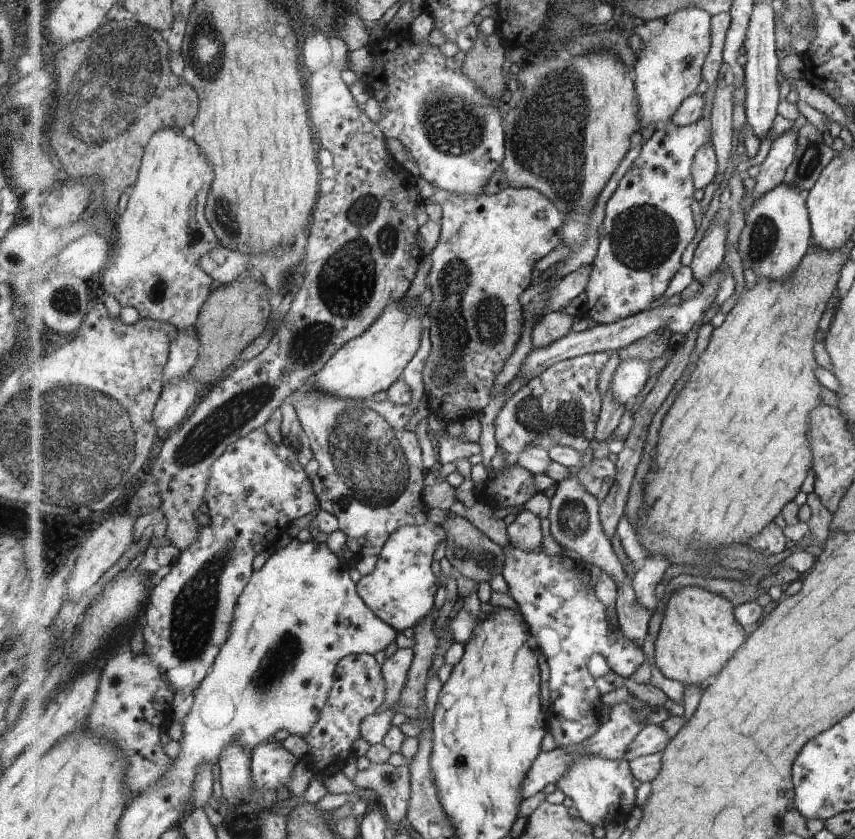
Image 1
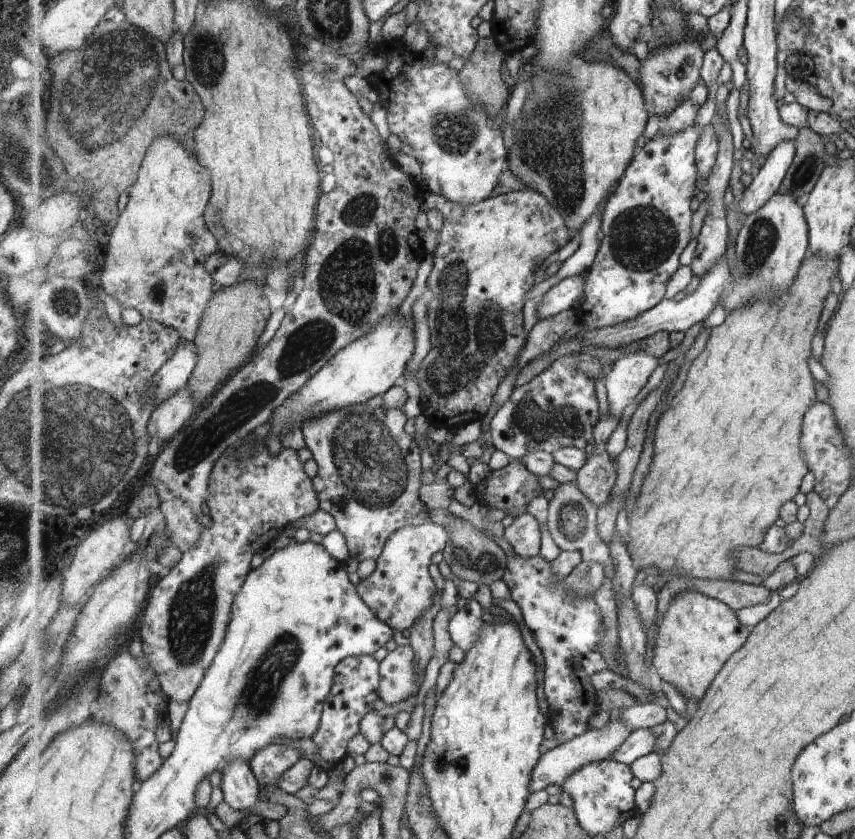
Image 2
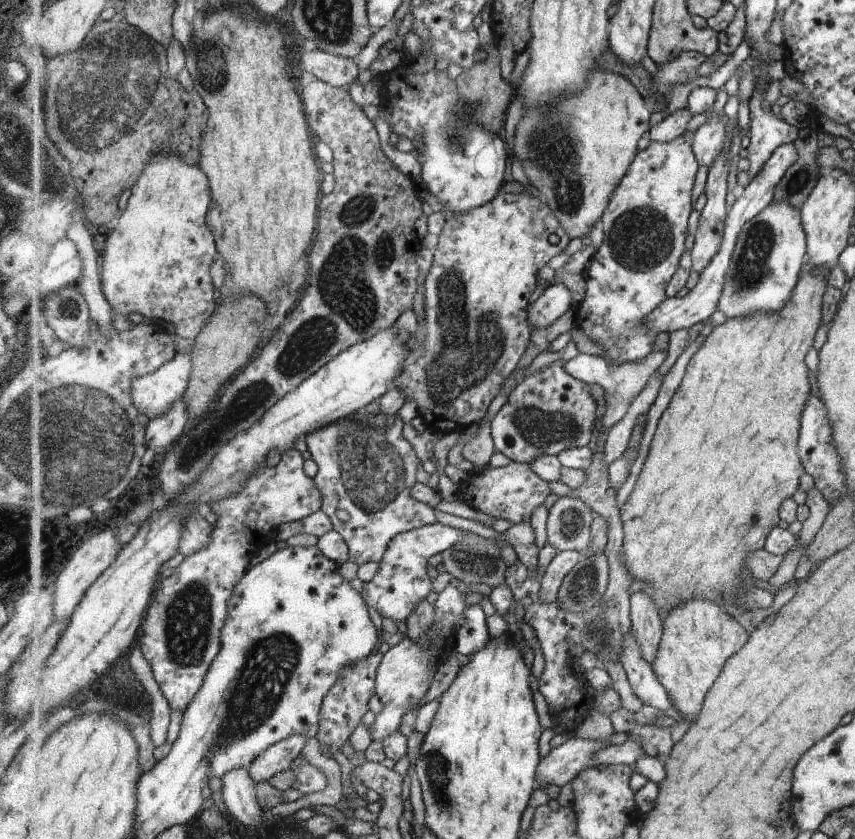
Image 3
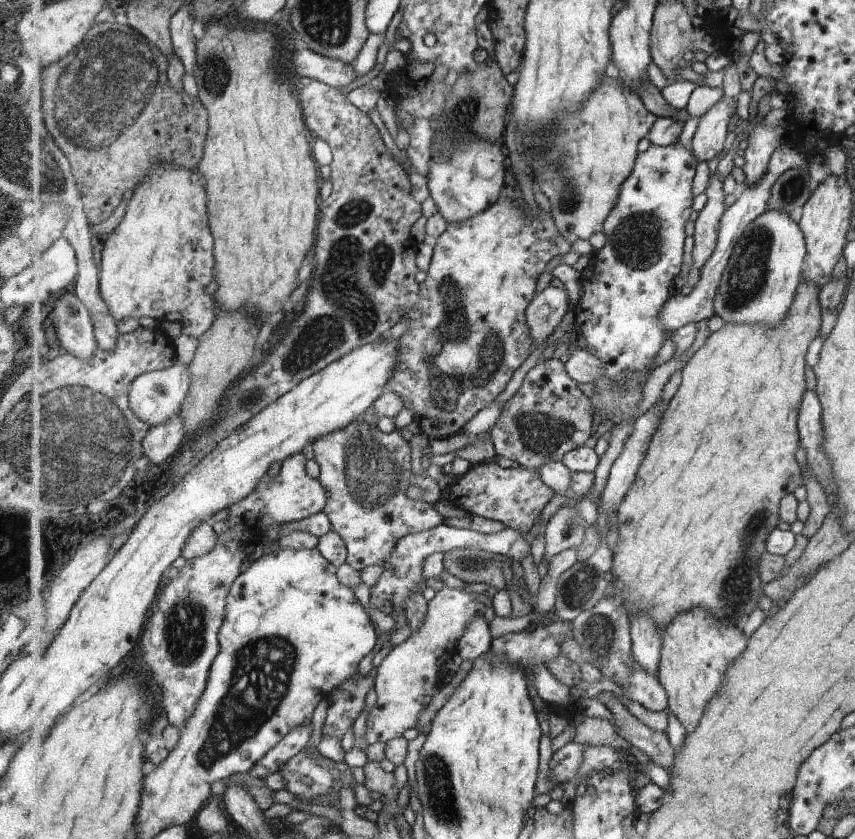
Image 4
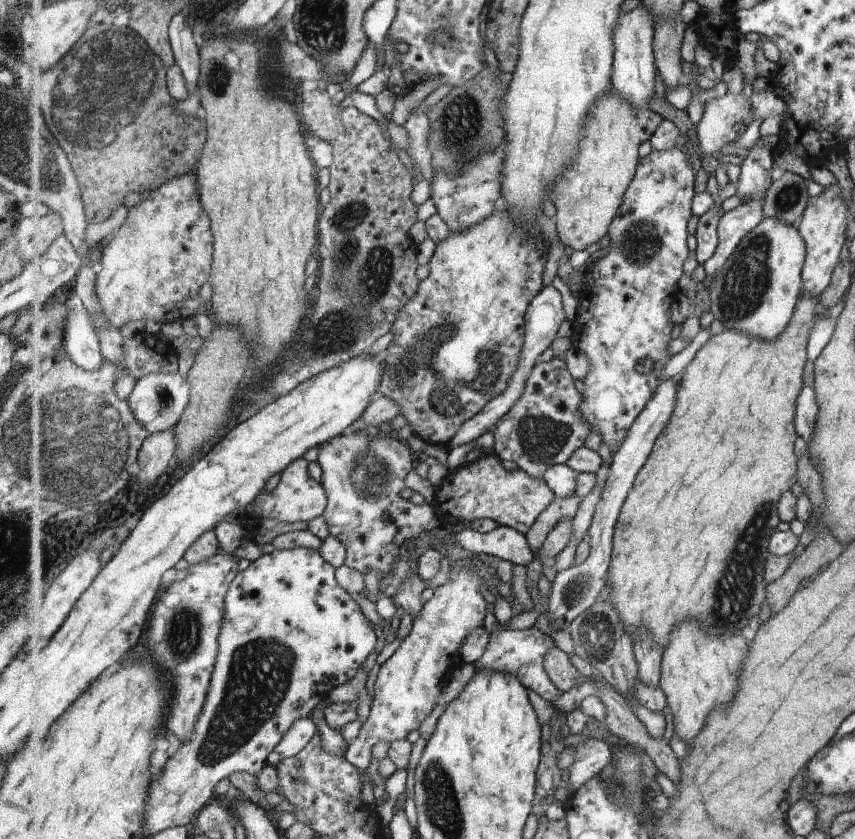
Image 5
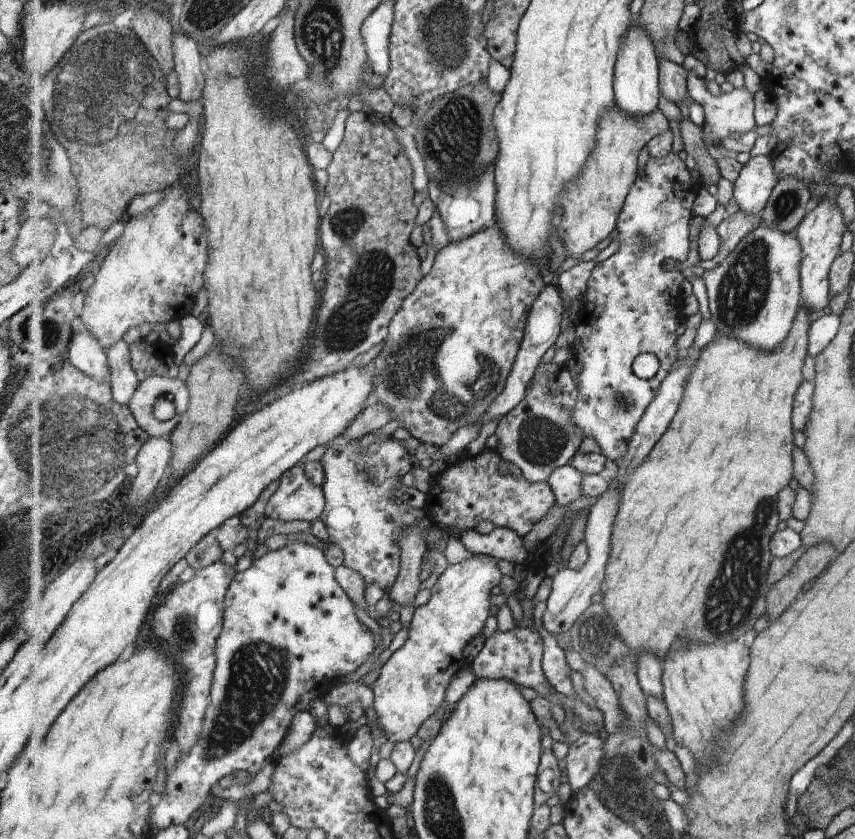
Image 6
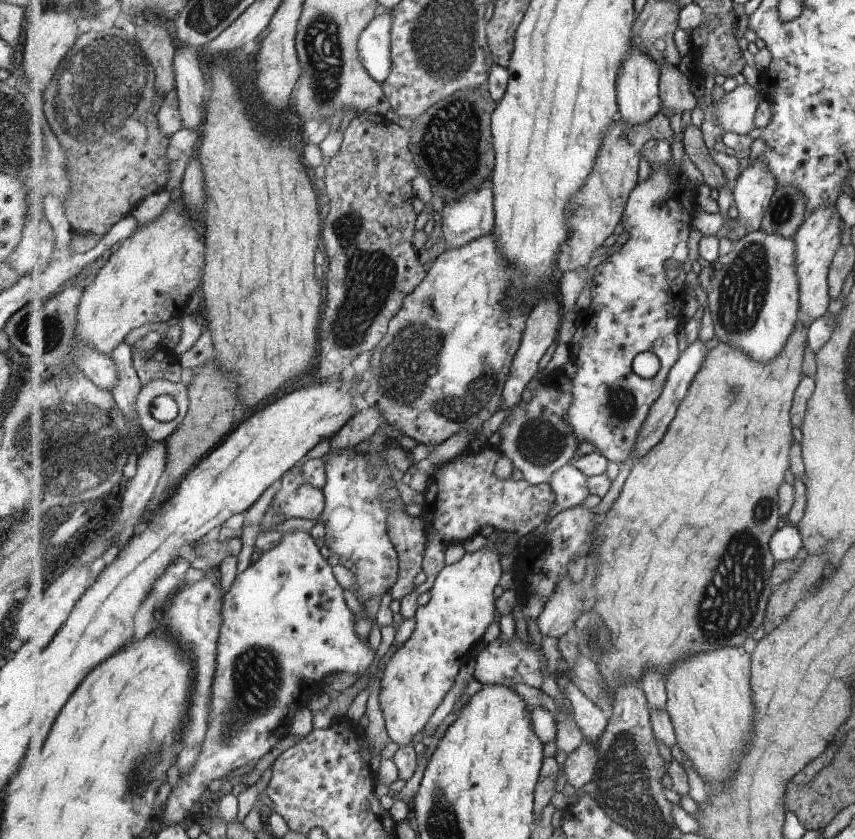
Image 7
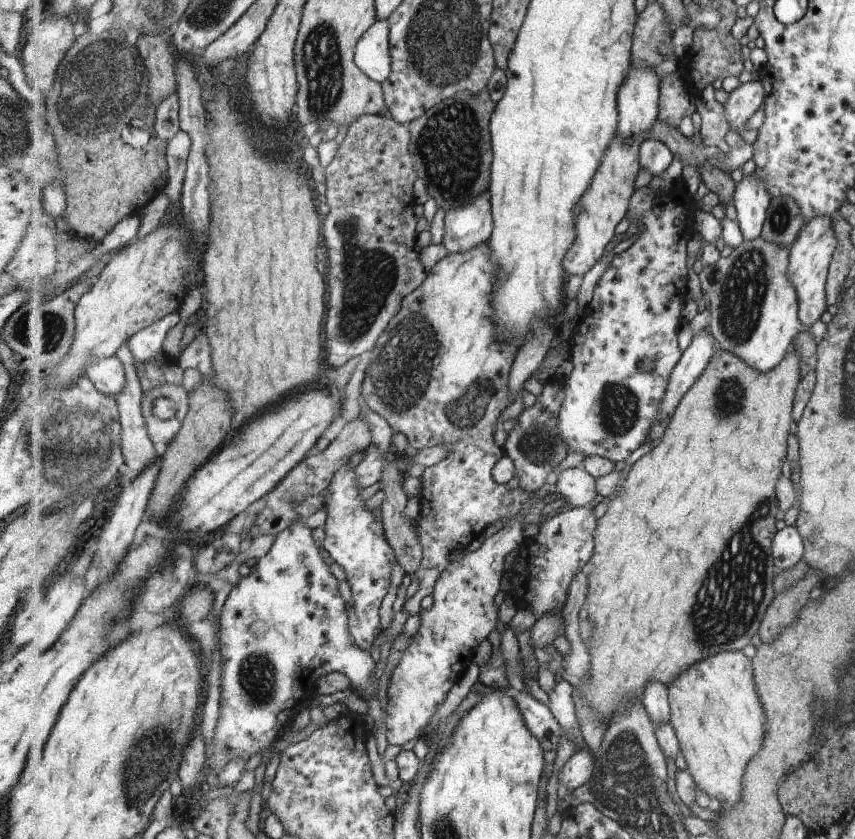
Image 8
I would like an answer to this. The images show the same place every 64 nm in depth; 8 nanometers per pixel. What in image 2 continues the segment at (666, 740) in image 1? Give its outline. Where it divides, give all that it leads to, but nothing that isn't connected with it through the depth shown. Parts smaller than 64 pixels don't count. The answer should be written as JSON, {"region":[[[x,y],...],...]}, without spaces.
{"region":[[[637,729],[628,736],[627,742],[609,759],[632,765],[638,758],[653,753],[657,749],[658,736],[653,729]]]}

